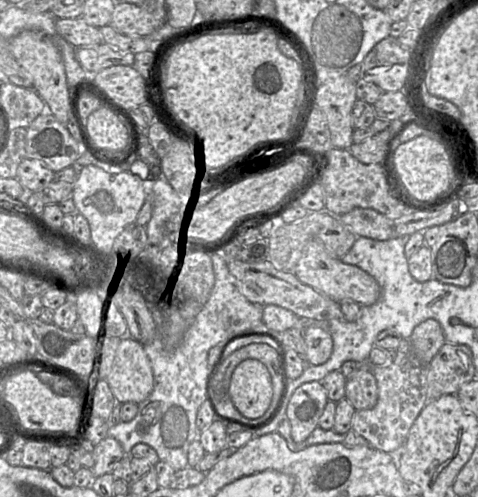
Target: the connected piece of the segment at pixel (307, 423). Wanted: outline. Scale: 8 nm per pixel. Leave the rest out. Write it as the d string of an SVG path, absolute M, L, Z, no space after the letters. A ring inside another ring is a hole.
M311 381L298 387L286 407L286 419L291 424L294 442L305 441L318 427L319 419L329 402L320 381Z

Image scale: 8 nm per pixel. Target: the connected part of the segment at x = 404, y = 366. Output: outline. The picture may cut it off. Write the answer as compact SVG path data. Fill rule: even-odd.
M427 319L415 327L409 339L402 339L397 356L388 367L372 371L378 387L378 400L371 409L358 410L351 422L351 431L365 438L368 445L386 452L397 451L423 408L428 404L425 389L425 364L428 364L446 343L439 322Z

